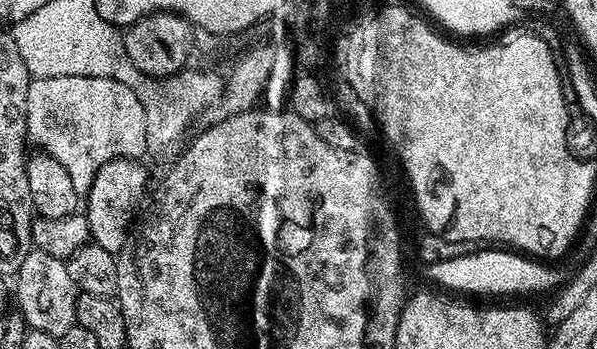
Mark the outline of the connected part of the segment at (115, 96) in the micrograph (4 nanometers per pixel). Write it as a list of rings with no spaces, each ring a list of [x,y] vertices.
[[[53,76],[52,78],[32,78],[27,86],[27,137],[35,142],[40,151],[51,154],[57,164],[62,164],[65,172],[73,179],[73,188],[83,196],[91,189],[97,172],[115,158],[142,159],[148,153],[145,136],[145,114],[141,103],[117,80],[97,76]]]

